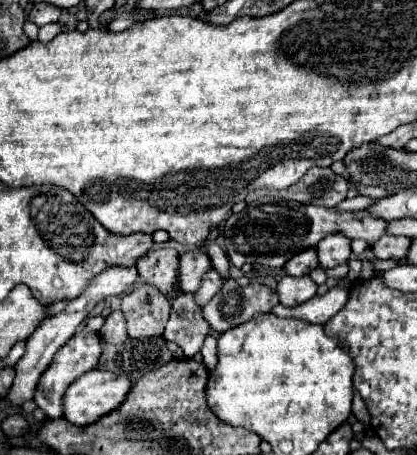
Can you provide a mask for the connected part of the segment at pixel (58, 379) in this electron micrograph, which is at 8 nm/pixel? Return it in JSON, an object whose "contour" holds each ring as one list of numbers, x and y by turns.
{"contour":[[82,327,78,333,74,333,68,343,64,347,58,349,58,353,54,355,52,363,48,365,48,369,42,373,40,381,38,381,38,387,36,387,36,393,34,393,34,401,40,409,44,409,44,413,50,417,50,419,58,419,62,417,62,397,68,389,68,385,72,381,76,381,80,375,84,375,86,371,92,371,98,367,98,361,100,361,100,355,102,355,102,339,98,335,98,331,90,331,86,327]]}

